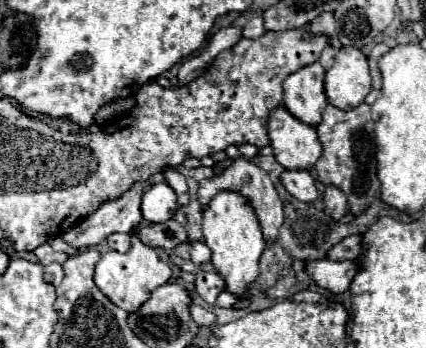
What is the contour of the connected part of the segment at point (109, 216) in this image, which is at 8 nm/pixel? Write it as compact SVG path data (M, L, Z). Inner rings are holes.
M137 181L121 197L105 201L95 213L63 233L63 239L75 249L87 249L99 245L109 233L131 233L143 223L141 195L145 185L145 181Z

